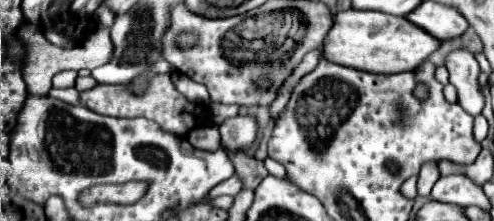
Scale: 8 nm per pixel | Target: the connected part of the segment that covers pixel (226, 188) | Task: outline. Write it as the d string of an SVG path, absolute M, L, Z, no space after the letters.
M233 175L233 177L221 181L219 185L215 185L215 189L207 197L213 199L213 197L219 197L219 195L237 195L239 191L241 191L241 179L237 175Z

